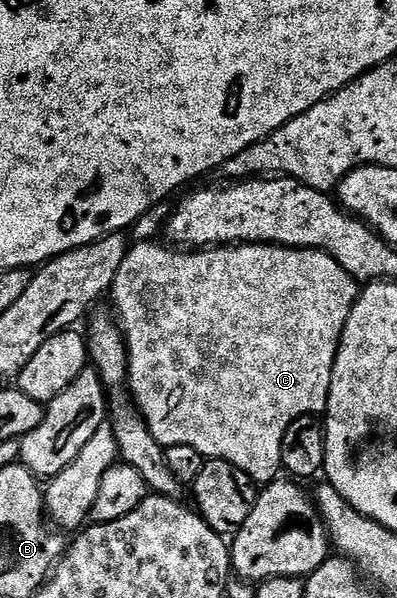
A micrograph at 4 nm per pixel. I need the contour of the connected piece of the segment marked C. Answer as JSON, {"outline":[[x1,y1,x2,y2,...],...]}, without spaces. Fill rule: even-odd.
{"outline":[[157,242,130,245,123,256,123,264,119,264,119,272,115,272,111,291,112,309,119,319,129,353,129,393,145,417,147,428,151,428,151,436,155,436,161,446,187,444,187,448,195,448,195,452,202,454,206,460,227,460,235,464,235,468,247,472,254,483,268,484,282,473,281,453,287,428,291,428,291,424,300,418,325,413,335,356,339,352,343,328,351,316,351,308,357,303,359,283,323,250,297,250,294,246,275,246,264,242,222,244,212,248,197,248,192,252,185,248,165,246]]}

